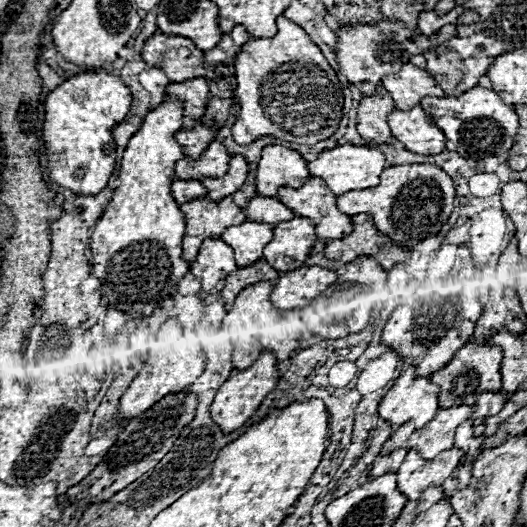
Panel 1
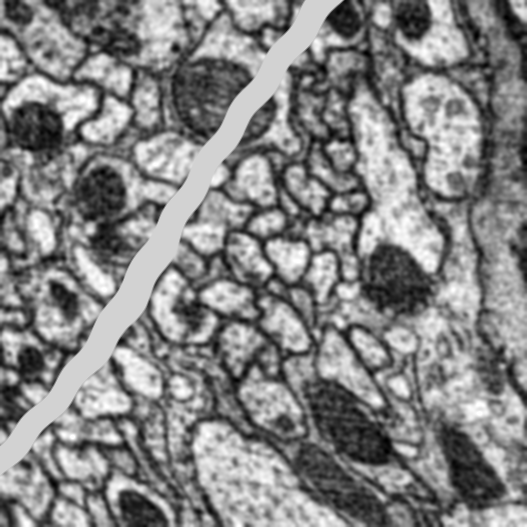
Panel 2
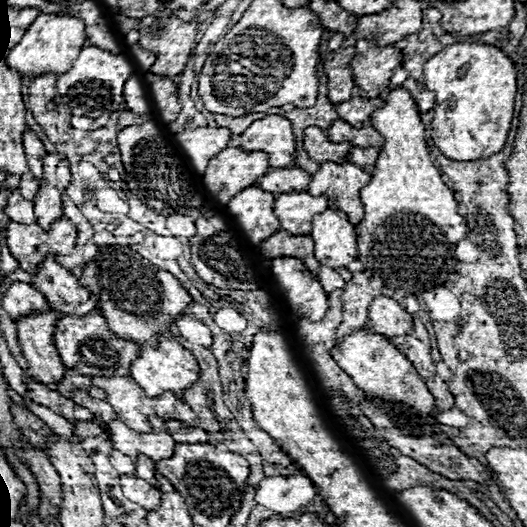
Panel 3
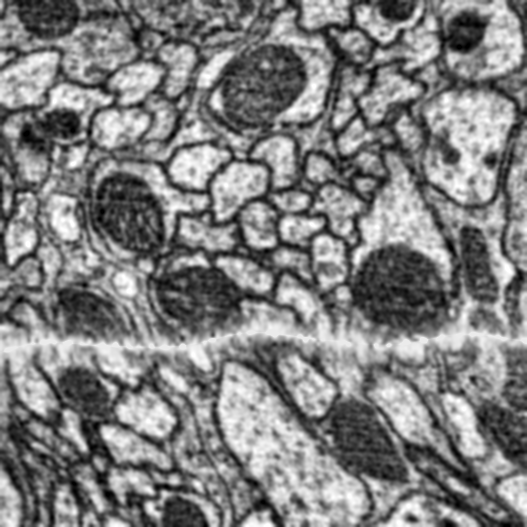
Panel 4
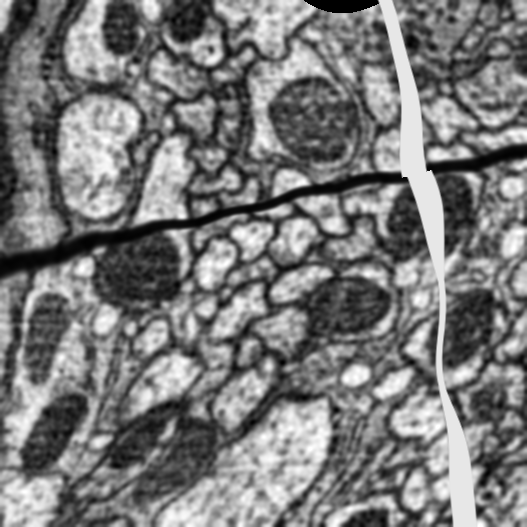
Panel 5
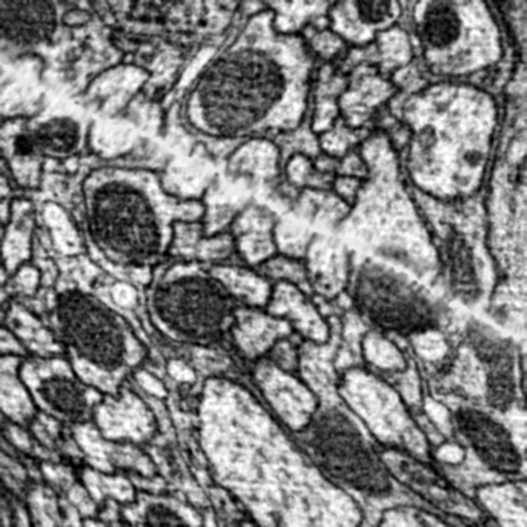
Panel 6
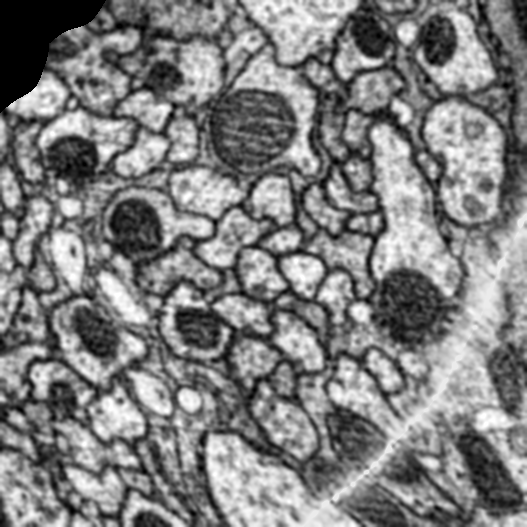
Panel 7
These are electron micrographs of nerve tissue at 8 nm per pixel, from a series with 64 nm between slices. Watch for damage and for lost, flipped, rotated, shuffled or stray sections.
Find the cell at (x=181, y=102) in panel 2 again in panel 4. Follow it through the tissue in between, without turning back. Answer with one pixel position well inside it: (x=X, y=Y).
(x=286, y=78)

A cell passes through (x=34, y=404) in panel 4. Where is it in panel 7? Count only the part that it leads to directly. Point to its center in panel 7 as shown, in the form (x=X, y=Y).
(x=11, y=365)

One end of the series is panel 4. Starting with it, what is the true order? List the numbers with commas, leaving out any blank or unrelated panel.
4, 6, 3, 5, 1, 7, 2

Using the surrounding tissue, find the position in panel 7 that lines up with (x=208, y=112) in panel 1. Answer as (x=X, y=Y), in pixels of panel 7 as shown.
(x=347, y=143)

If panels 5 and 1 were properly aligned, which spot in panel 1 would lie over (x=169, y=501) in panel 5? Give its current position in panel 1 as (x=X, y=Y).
(x=170, y=501)

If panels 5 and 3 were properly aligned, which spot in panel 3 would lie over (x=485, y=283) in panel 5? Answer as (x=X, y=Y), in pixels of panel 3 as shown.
(x=105, y=233)

